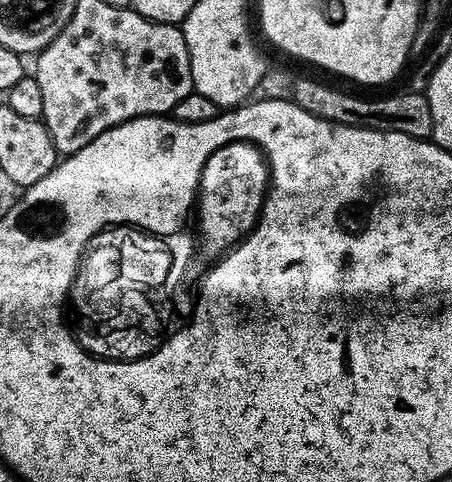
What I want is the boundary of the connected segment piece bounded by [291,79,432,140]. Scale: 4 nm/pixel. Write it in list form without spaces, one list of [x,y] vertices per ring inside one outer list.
[[[297,79],[292,85],[291,99],[298,106],[302,106],[302,110],[335,124],[410,134],[410,138],[419,140],[429,139],[432,134],[430,102],[423,91],[404,92],[401,96],[380,96],[377,100],[367,100],[364,96],[355,96],[352,92],[331,88],[320,80]]]

